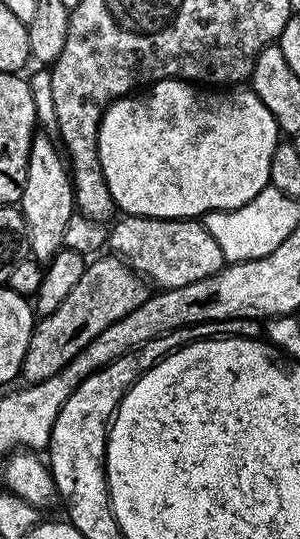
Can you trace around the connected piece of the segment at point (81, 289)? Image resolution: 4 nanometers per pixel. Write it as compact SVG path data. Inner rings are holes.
M105 256L90 260L79 283L71 287L71 295L67 295L67 299L59 303L55 312L44 314L34 324L20 371L20 376L26 377L26 382L51 379L51 375L55 375L71 359L75 359L75 355L79 355L79 351L83 351L83 347L87 347L91 339L107 331L111 323L131 315L135 307L139 307L150 297L150 286L141 274L129 268L120 257Z

